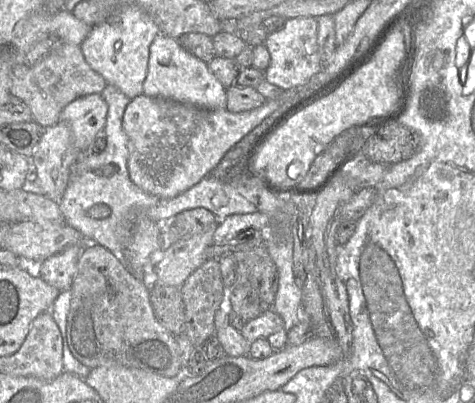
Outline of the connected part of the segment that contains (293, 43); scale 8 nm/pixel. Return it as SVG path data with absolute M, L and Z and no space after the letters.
M295 17L287 19L282 29L269 33L265 41L271 60L265 70L265 80L283 90L306 84L322 69L318 49L318 21L315 17Z

